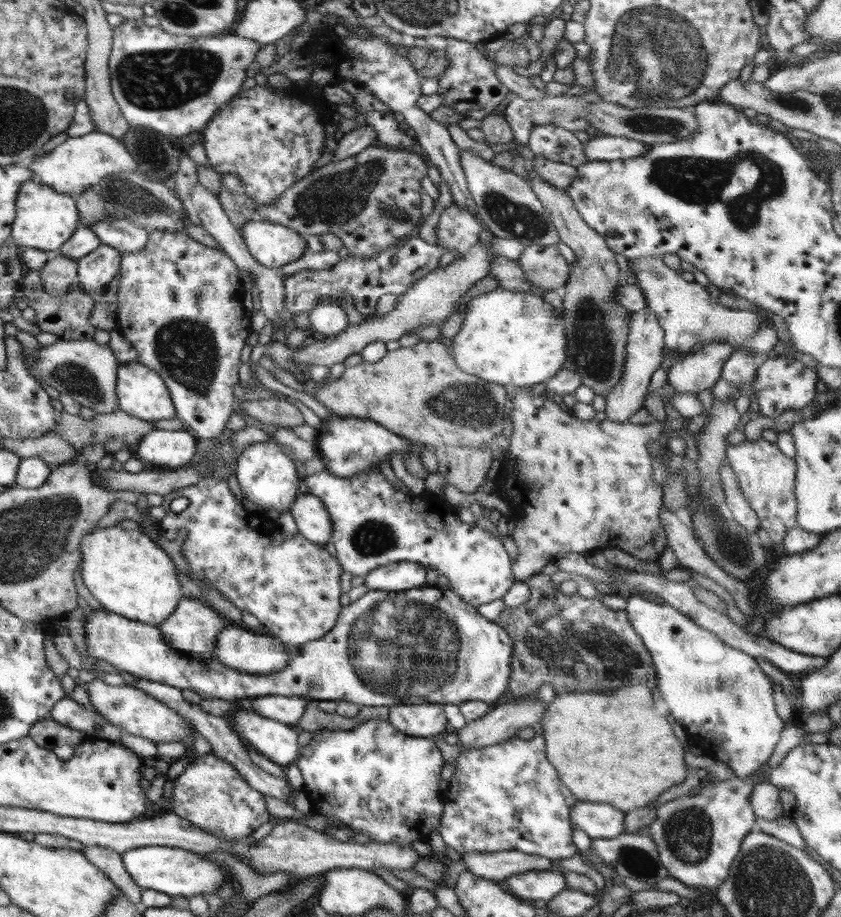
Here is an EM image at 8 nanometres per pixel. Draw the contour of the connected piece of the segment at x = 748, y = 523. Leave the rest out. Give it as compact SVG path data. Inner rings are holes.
M724 459L723 465L719 468L720 481L722 481L722 491L725 496L724 507L731 520L741 524L751 536L756 536L759 529L759 518L748 504L744 493L738 488L736 473Z

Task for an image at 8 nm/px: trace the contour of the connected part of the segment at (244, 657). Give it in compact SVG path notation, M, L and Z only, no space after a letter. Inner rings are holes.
M234 623L232 626L224 627L217 634L215 651L212 652L211 657L240 672L256 674L282 670L292 656L287 653L287 646L277 636L259 635Z

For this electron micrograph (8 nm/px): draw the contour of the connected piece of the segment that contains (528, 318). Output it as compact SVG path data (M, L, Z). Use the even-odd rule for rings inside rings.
M498 288L473 298L464 309L465 319L458 334L447 341L460 370L508 389L546 382L561 370L568 355L563 316L558 317L542 297Z

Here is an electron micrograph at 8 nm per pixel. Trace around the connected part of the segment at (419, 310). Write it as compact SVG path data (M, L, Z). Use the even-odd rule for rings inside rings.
M494 237L490 243L478 242L462 259L456 259L448 264L446 268L436 268L428 275L420 278L418 282L412 285L410 290L400 294L396 307L390 313L382 316L373 315L365 323L348 325L344 332L332 338L326 337L311 346L306 346L306 348L296 350L287 346L287 344L277 342L272 342L267 346L258 344L253 348L250 360L255 363L263 356L268 355L270 360L276 364L277 370L294 368L296 363L331 367L333 364L338 364L338 362L344 362L352 354L360 353L372 342L384 341L388 343L398 341L398 338L414 332L411 331L413 328L422 325L433 324L440 326L446 318L456 313L457 302L463 298L463 294L478 280L482 280L482 278L486 278L490 274L492 259L489 256L492 253L505 256L504 258L508 258L508 260L518 260L524 250L525 247L521 242L514 238Z

